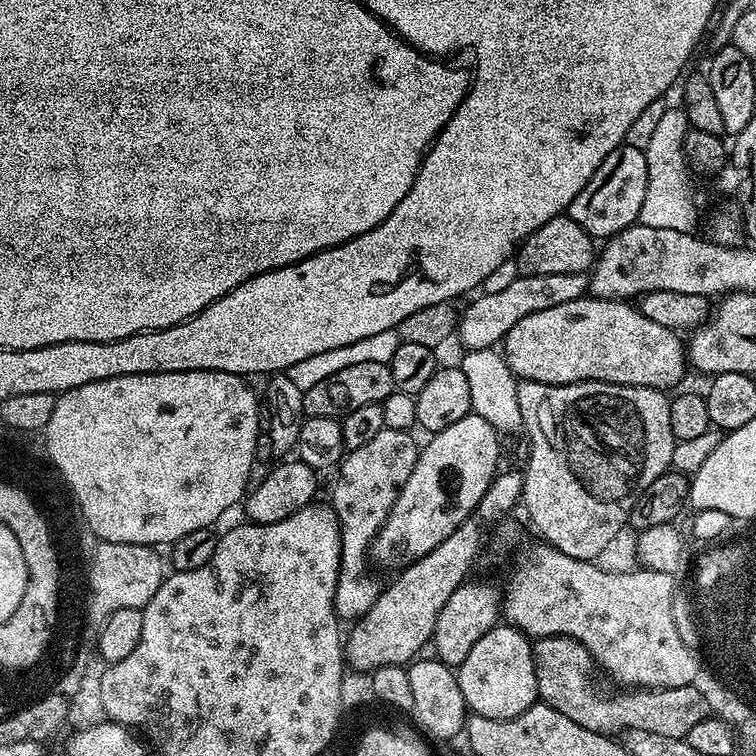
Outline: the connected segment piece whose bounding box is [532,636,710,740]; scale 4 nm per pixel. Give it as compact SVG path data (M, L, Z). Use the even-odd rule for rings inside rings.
M542 636L533 643L532 657L534 658L534 674L536 675L536 695L543 703L548 704L554 710L558 710L558 714L566 714L566 718L570 718L574 722L578 722L578 726L586 726L586 730L594 730L595 732L603 732L605 734L620 734L625 730L628 732L645 732L646 734L660 734L662 738L678 738L685 739L690 730L690 726L695 726L697 722L702 722L710 715L708 708L708 700L699 692L699 687L687 684L686 686L674 686L673 688L633 688L620 692L599 692L596 689L596 672L598 673L598 665L596 660L590 654L590 650L586 650L586 646L582 646L582 642L578 642L569 636Z

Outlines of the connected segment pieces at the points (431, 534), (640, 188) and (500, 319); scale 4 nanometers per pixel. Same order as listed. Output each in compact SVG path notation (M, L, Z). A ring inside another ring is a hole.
M469 414L466 418L454 422L454 426L446 426L446 430L431 433L429 440L432 441L425 448L423 445L419 449L414 470L410 470L410 478L406 478L406 486L400 491L386 522L380 527L380 533L372 542L371 559L375 563L377 560L384 568L399 570L411 564L413 560L430 554L439 544L446 542L446 538L450 538L450 534L454 534L454 530L458 530L458 526L465 524L475 512L478 502L482 502L486 490L501 467L501 433L481 416Z
M619 144L594 170L590 182L582 186L582 190L570 202L567 215L582 230L586 230L588 235L593 238L611 238L616 236L622 230L626 230L631 224L637 223L639 211L642 207L643 199L646 195L647 186L647 168L644 149L635 148L629 144Z
M583 272L578 274L534 274L533 276L517 276L510 286L506 286L499 294L480 294L469 299L464 312L458 316L458 340L468 350L496 348L503 341L511 328L518 326L526 314L534 314L538 310L550 310L550 306L562 306L562 302L574 302L589 291L590 280Z

